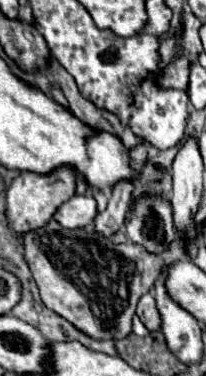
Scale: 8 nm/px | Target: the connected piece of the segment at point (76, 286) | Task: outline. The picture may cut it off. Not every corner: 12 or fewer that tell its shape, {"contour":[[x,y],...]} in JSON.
{"contour":[[57,221],[21,237],[41,299],[93,339],[121,339],[161,253]]}

